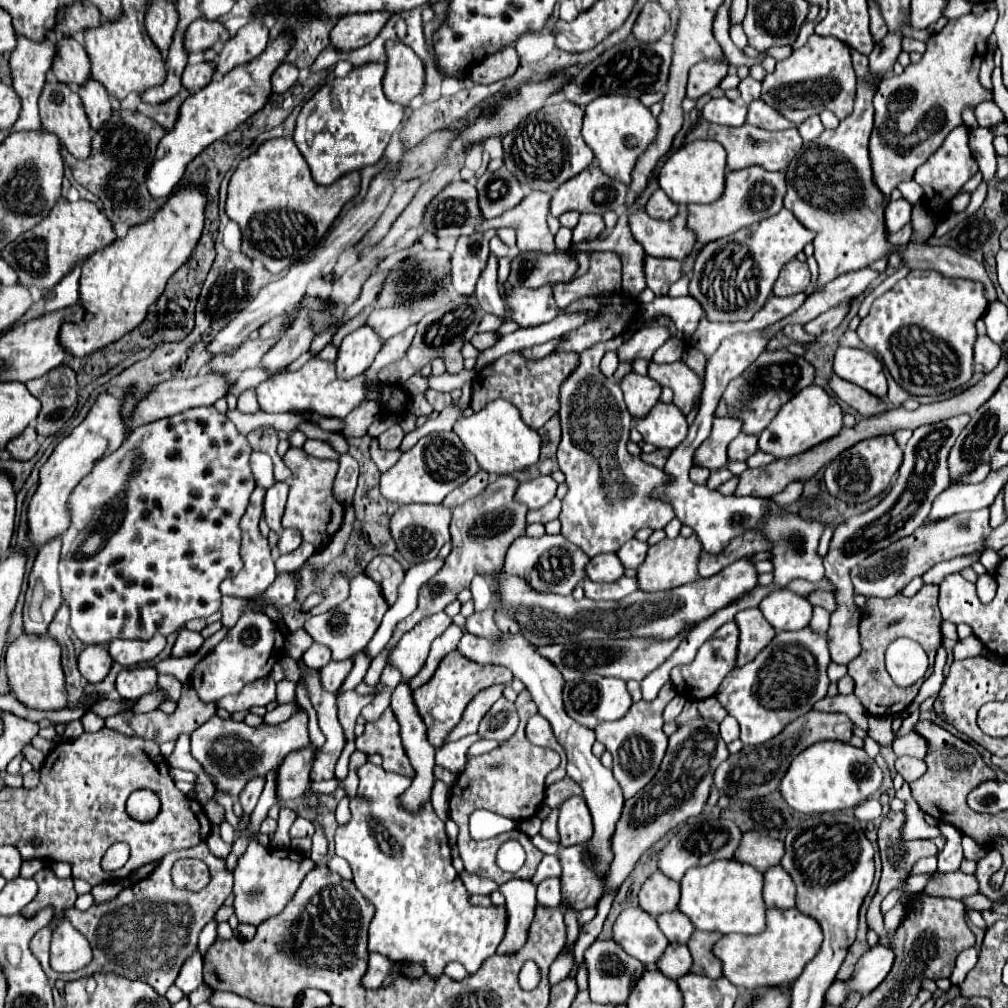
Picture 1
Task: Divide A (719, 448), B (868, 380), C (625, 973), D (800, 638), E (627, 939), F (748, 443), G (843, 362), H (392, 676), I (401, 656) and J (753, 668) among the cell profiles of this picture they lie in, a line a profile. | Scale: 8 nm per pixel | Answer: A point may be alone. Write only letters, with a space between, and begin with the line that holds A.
A
B G
C
D J
E
F
H
I

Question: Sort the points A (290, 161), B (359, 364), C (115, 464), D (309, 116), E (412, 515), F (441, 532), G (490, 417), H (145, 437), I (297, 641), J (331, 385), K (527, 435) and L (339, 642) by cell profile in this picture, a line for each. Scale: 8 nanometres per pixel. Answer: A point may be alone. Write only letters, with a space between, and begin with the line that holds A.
A
B
C H
D
E F
G K
I
J
L

